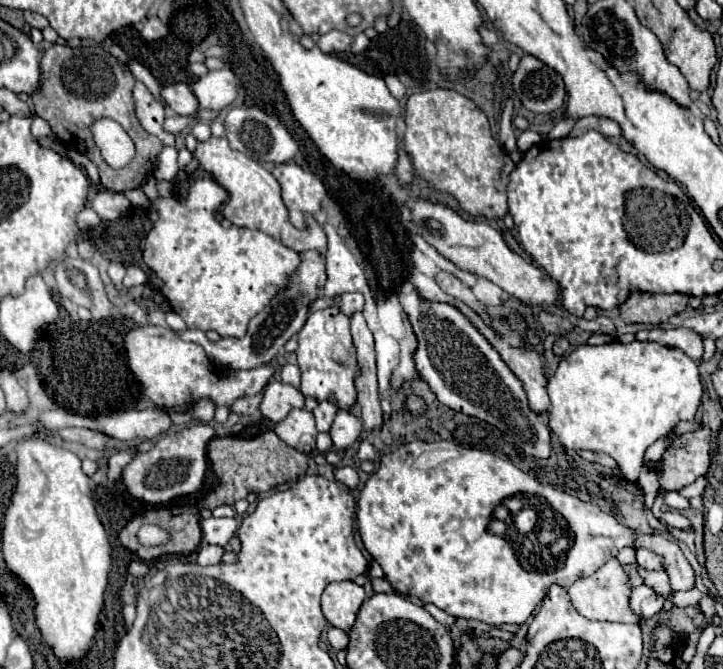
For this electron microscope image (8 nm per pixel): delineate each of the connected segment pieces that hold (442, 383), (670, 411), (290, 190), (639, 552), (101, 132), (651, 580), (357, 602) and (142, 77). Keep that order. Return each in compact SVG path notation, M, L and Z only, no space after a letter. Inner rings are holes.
M415 285L407 287L409 291L401 291L403 297L399 297L399 301L417 335L413 361L435 397L455 411L499 427L525 451L525 455L547 459L551 453L549 427L529 409L521 381L513 377L513 371L505 365L505 361L501 361L501 355L455 305L441 301L427 303Z
M605 343L605 345L579 345L573 353L559 361L557 371L549 377L547 393L551 397L549 427L567 451L591 449L597 453L611 455L619 467L621 475L635 481L643 467L643 453L659 437L667 435L681 421L691 421L701 403L701 381L697 363L675 347L665 347L659 343Z
M293 161L275 165L273 175L283 187L283 201L289 209L291 223L295 227L303 227L303 215L317 213L323 197L327 195L323 183L313 173L305 173Z
M635 549L635 555L637 555L637 563L645 569L663 569L661 567L661 557L647 551L647 549Z
M99 117L91 125L93 139L105 162L114 169L123 168L135 157L135 145L117 121L109 117Z
M647 571L647 573L639 573L639 575L643 577L645 585L653 587L659 595L663 595L663 597L669 599L671 587L669 587L669 577L667 577L665 571Z
M353 581L329 583L321 597L323 615L333 627L349 631L355 625L355 617L363 599L365 589Z
M130 59L127 65L128 69L136 80L139 80L145 84L145 86L151 91L151 94L159 101L163 106L165 102L161 99L160 83L151 75L150 71L141 65L137 60Z

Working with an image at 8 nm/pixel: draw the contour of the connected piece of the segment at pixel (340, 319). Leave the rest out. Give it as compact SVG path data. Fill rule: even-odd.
M329 307L315 311L307 317L303 329L297 333L297 363L301 367L301 393L311 395L317 401L335 399L339 409L347 409L357 401L357 391L353 379L357 375L355 347L351 343L349 317L339 307Z

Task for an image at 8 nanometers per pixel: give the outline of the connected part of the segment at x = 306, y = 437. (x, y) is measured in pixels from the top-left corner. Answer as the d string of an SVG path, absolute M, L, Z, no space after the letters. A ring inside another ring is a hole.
M291 409L291 413L275 425L275 433L289 445L303 453L311 453L315 449L317 429L313 413L307 409Z

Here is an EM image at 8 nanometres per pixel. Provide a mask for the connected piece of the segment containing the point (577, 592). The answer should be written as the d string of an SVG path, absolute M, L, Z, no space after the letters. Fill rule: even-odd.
M609 559L601 569L597 569L593 575L583 577L575 581L569 587L571 601L575 609L595 621L629 621L629 623L639 623L643 617L637 617L633 609L629 607L629 593L631 593L631 583L629 583L629 573L617 559Z

